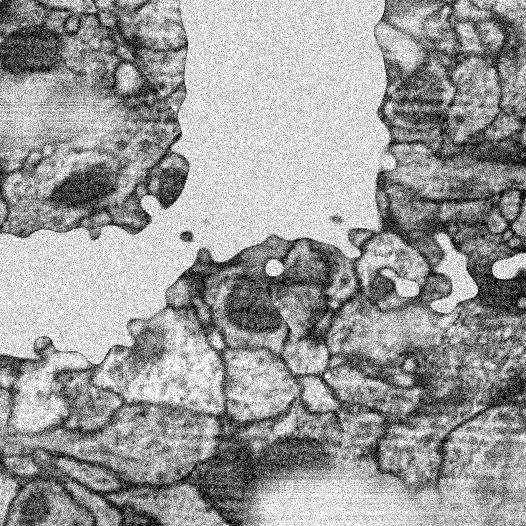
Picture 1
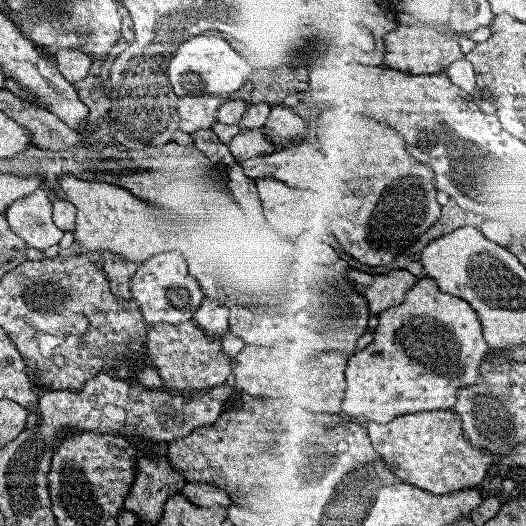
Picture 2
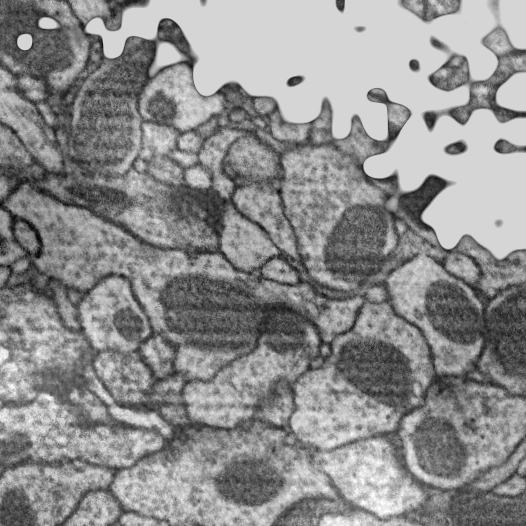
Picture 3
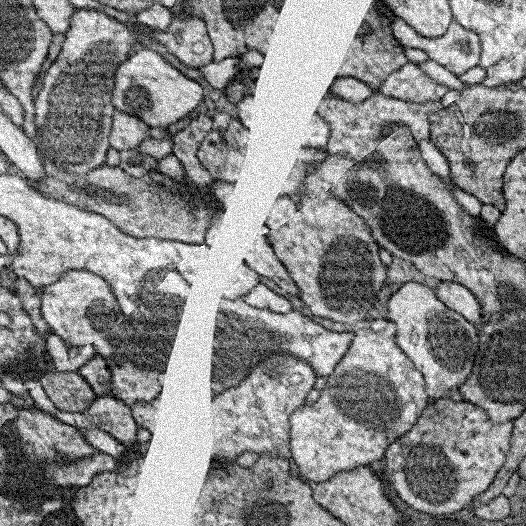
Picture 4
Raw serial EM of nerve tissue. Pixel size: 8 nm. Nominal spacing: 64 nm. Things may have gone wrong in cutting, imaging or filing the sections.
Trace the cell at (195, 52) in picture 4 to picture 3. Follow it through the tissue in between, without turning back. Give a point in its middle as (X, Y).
(105, 126)

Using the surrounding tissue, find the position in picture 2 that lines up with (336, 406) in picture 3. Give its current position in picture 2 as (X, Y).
(388, 383)

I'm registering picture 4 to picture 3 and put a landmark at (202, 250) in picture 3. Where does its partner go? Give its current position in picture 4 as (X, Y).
(183, 244)

